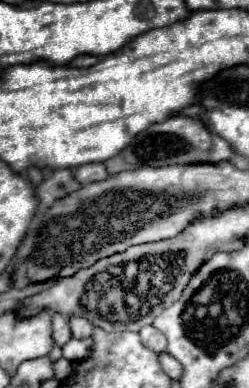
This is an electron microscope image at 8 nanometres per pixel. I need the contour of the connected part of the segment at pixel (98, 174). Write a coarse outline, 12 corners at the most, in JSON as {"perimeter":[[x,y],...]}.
{"perimeter":[[84,164],[76,168],[80,184],[106,180],[104,164]]}

